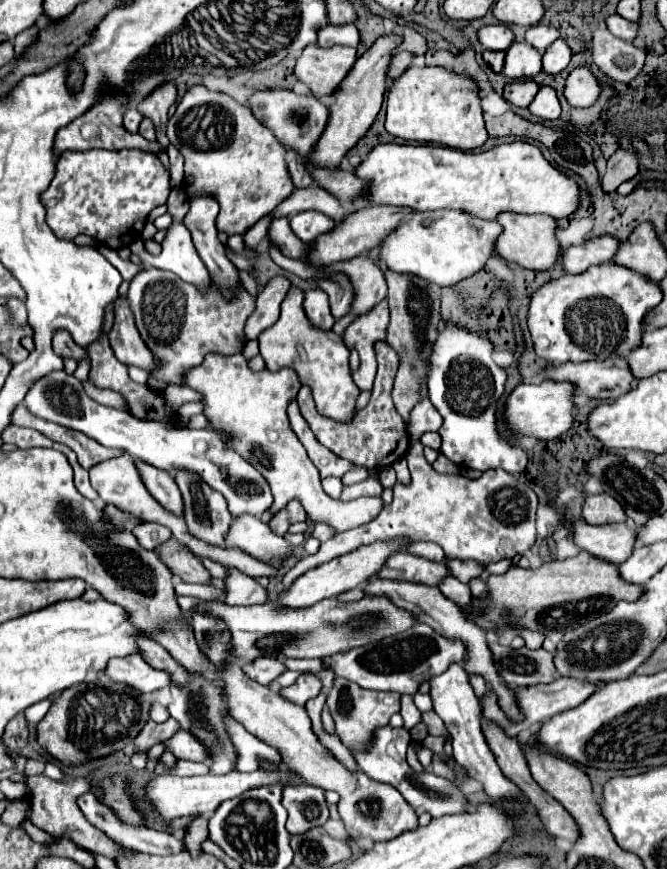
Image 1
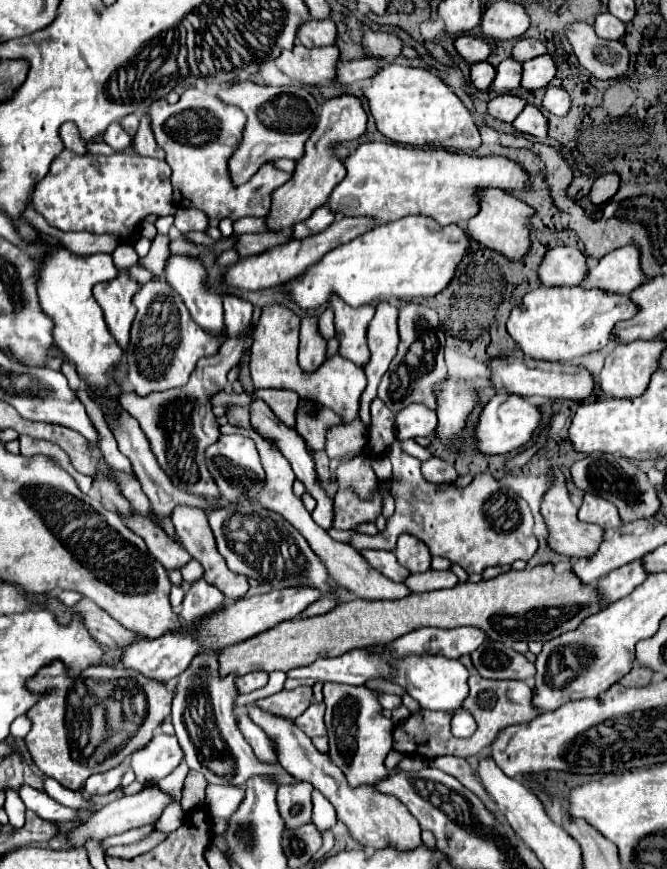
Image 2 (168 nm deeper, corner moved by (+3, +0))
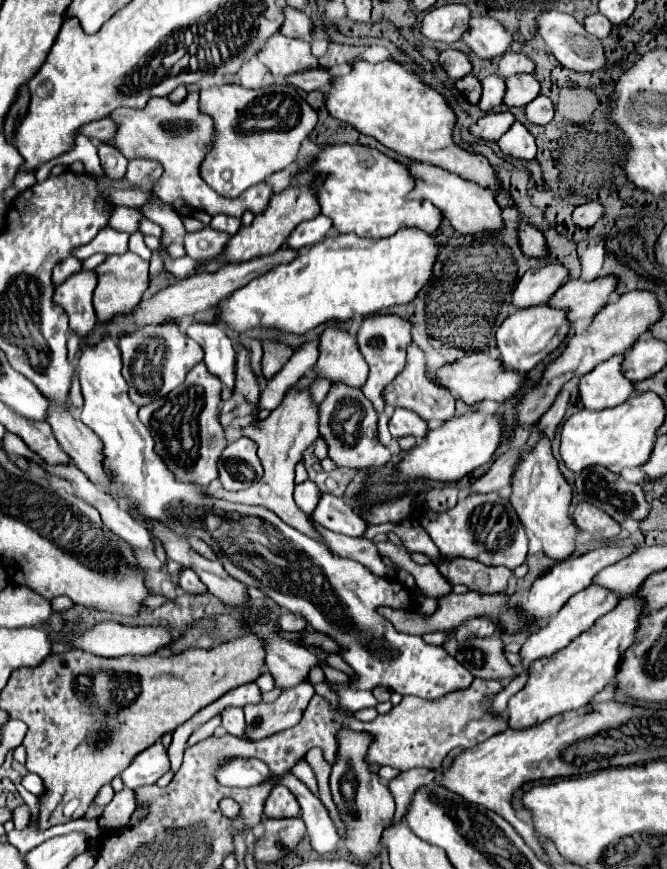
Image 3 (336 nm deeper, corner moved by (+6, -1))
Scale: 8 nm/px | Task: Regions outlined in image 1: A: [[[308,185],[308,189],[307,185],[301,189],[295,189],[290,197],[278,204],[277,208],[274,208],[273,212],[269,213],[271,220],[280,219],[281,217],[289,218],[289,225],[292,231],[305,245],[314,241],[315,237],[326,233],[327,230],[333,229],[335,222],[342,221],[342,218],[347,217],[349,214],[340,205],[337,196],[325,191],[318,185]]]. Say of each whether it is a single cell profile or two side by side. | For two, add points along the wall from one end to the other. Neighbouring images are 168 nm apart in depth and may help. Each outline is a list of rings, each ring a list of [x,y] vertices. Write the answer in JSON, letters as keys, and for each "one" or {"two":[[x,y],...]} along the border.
{"A":{"two":[[289,218],[302,210],[312,209],[323,212],[334,222]]}}

